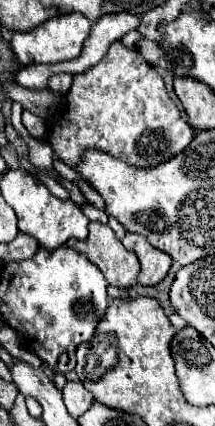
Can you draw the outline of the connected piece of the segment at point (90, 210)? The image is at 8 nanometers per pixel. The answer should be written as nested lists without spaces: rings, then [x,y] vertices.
[[[86,203],[86,205],[82,205],[82,213],[90,219],[90,221],[100,221],[100,223],[108,223],[108,215],[102,211],[102,209],[98,209],[98,207],[94,207],[94,205],[90,205],[90,203]]]

